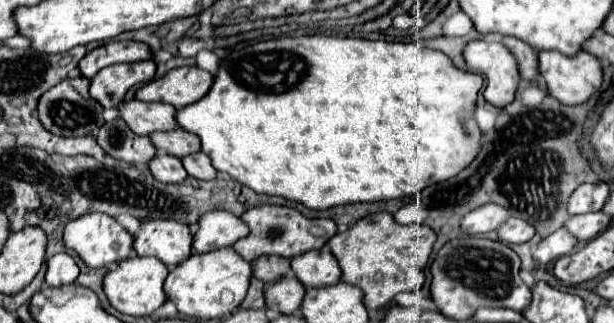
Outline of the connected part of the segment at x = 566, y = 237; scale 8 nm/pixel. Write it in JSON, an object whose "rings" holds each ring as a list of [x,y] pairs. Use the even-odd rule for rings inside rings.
{"rings":[[[560,228],[560,230],[556,230],[554,234],[546,236],[546,238],[536,246],[536,250],[534,250],[532,256],[534,256],[534,260],[536,260],[538,264],[548,264],[548,262],[552,262],[552,260],[556,260],[556,258],[560,258],[560,256],[570,254],[576,244],[578,244],[576,238],[570,236],[564,228]]]}

